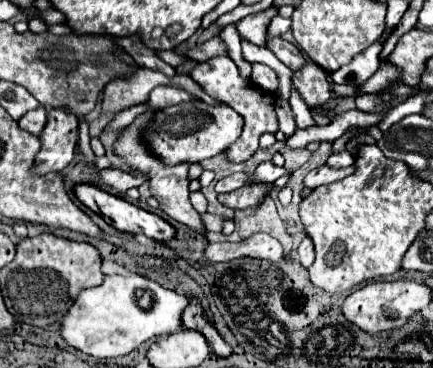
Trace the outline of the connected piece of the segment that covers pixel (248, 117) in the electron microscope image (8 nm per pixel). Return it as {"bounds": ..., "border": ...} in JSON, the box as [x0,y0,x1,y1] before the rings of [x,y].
{"bounds":[191,56,279,162],"border":[[[215,56],[207,62],[201,62],[199,66],[193,68],[191,72],[191,78],[195,82],[199,82],[207,94],[211,94],[213,98],[219,98],[223,100],[227,106],[235,108],[235,112],[239,112],[245,120],[245,128],[243,128],[243,134],[239,136],[239,140],[235,144],[231,144],[231,148],[227,148],[227,156],[231,162],[243,162],[247,160],[259,146],[259,136],[263,132],[271,132],[275,134],[279,128],[277,128],[277,116],[275,116],[275,96],[271,92],[263,92],[259,86],[251,86],[251,82],[243,80],[239,76],[239,70],[237,70],[237,64],[229,58],[229,56]]]}

